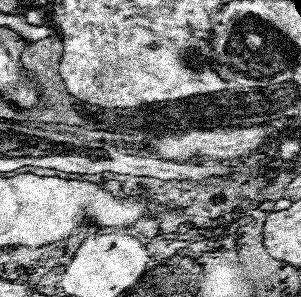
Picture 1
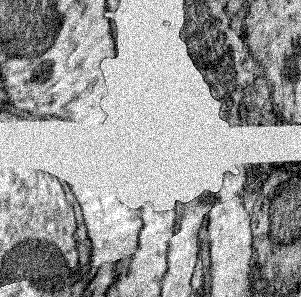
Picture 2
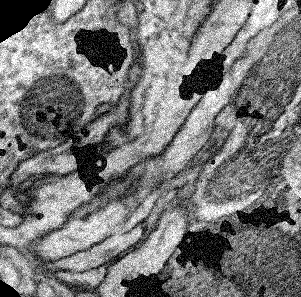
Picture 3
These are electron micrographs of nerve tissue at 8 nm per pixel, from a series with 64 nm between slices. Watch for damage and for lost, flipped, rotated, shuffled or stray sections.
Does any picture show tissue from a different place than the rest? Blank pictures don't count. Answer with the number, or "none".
none

